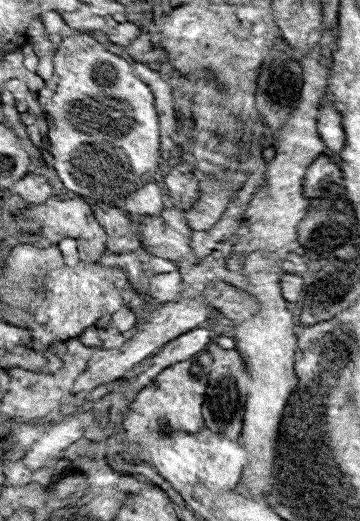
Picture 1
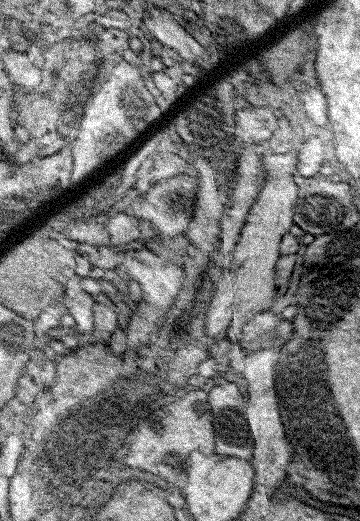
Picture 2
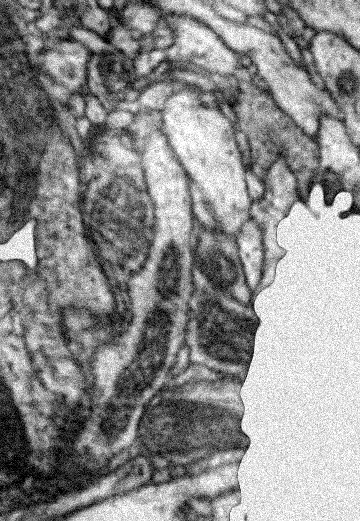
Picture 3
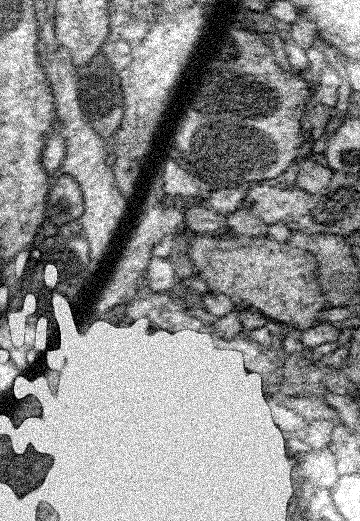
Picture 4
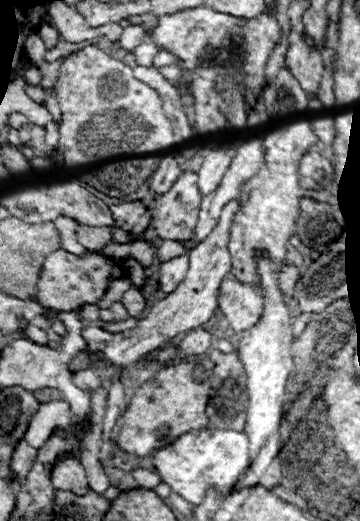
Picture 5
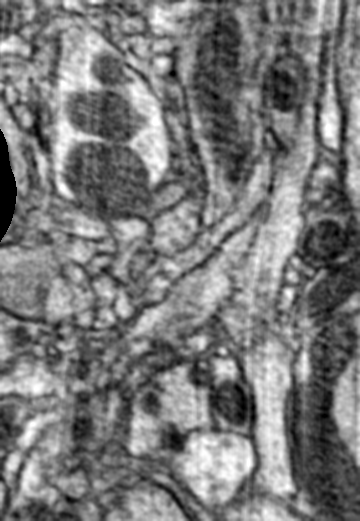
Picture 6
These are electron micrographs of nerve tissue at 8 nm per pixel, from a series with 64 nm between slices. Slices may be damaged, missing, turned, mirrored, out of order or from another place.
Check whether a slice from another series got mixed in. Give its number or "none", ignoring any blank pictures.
3

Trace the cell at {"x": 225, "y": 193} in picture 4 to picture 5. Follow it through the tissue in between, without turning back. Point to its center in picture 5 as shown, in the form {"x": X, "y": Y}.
{"x": 135, "y": 219}

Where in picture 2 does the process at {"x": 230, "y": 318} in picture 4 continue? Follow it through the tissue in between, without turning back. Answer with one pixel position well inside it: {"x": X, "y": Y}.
{"x": 105, "y": 316}

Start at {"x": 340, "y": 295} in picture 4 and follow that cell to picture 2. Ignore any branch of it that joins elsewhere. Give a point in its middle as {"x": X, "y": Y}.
{"x": 30, "y": 273}

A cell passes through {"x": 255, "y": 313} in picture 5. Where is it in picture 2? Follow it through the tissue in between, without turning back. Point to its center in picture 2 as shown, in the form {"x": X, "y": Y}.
{"x": 261, "y": 332}

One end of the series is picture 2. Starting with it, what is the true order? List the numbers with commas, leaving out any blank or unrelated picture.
2, 6, 5, 1, 4

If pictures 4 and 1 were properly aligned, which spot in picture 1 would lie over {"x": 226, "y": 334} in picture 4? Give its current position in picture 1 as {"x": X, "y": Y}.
{"x": 118, "y": 349}

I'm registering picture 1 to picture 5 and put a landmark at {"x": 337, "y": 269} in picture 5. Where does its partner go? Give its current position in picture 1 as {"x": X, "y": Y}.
{"x": 343, "y": 276}

